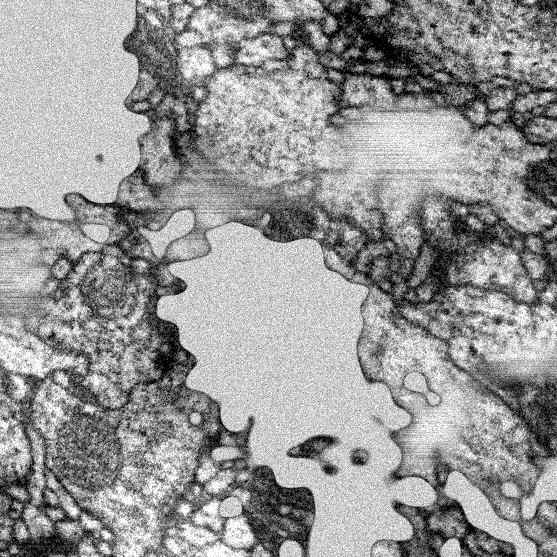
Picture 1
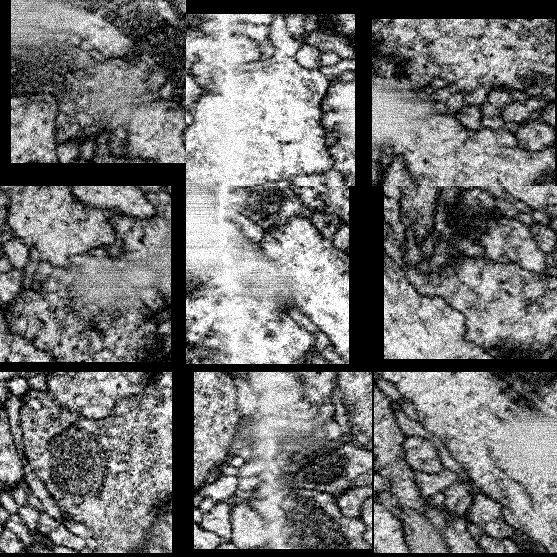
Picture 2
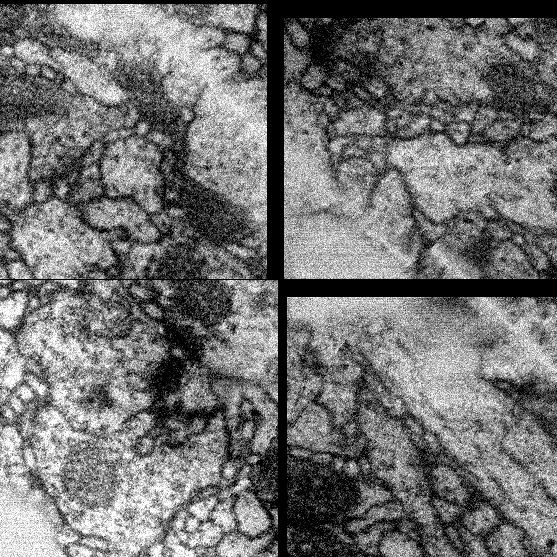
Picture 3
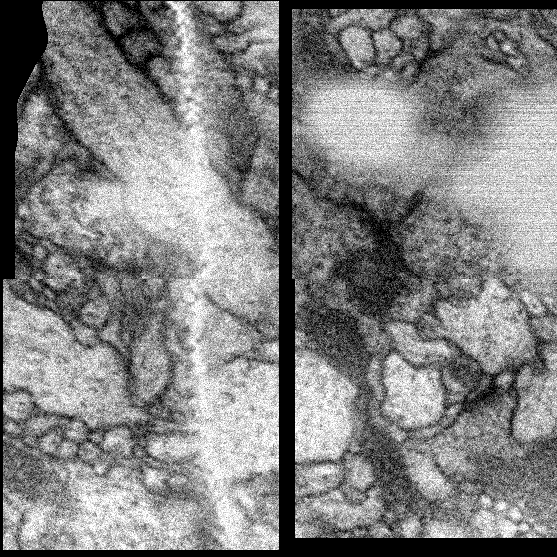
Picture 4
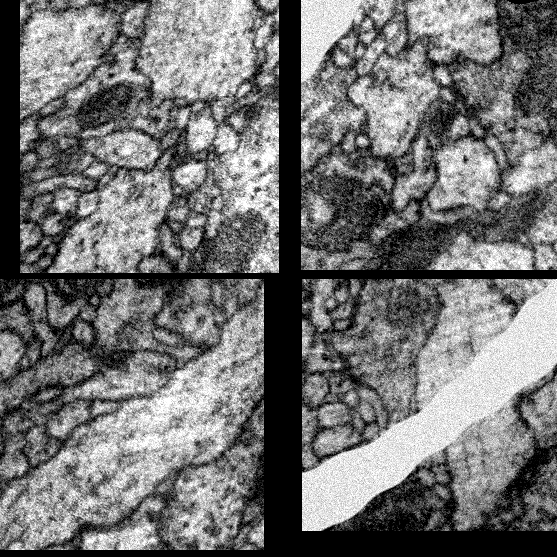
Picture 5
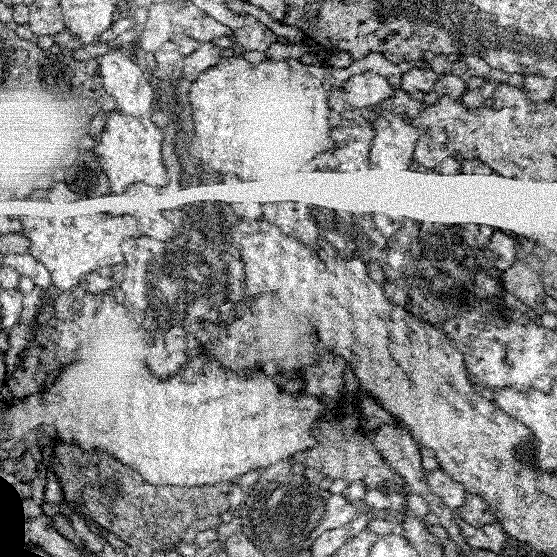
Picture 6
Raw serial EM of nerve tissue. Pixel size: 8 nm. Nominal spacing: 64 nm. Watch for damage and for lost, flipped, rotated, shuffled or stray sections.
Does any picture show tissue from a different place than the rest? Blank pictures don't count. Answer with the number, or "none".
none

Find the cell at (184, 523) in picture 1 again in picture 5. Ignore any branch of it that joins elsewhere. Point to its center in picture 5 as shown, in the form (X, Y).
(316, 387)

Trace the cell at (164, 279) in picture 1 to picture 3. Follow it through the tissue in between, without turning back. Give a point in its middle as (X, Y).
(142, 295)

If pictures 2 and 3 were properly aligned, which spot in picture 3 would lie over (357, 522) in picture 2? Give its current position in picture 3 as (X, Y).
(374, 555)

